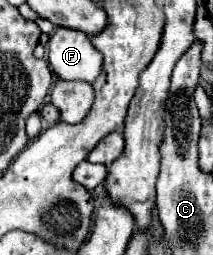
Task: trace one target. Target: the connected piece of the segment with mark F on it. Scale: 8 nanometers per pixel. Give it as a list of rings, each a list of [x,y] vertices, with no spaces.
[[[57,28],[55,34],[51,34],[51,38],[49,38],[49,66],[53,68],[57,78],[81,80],[81,82],[93,84],[97,80],[97,76],[101,74],[101,64],[103,64],[103,56],[91,44],[91,40],[85,32],[71,30],[71,28]]]

